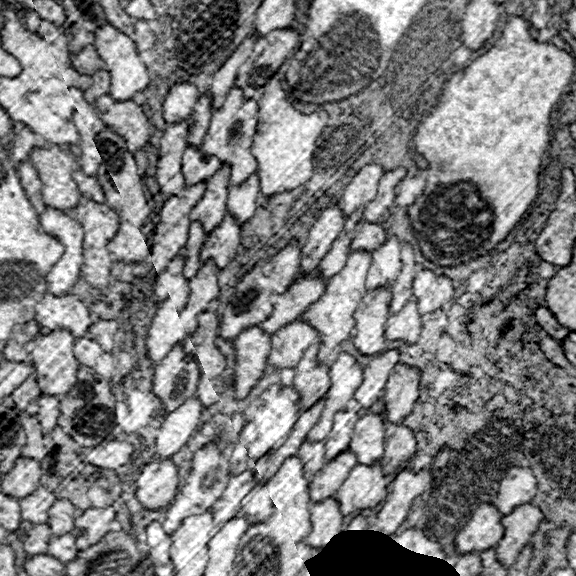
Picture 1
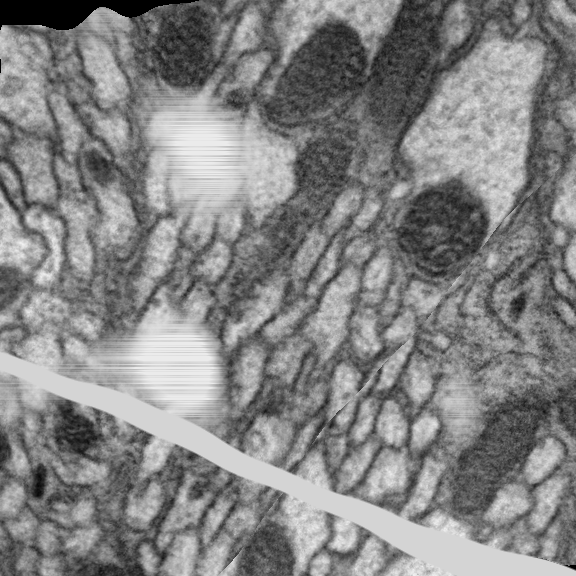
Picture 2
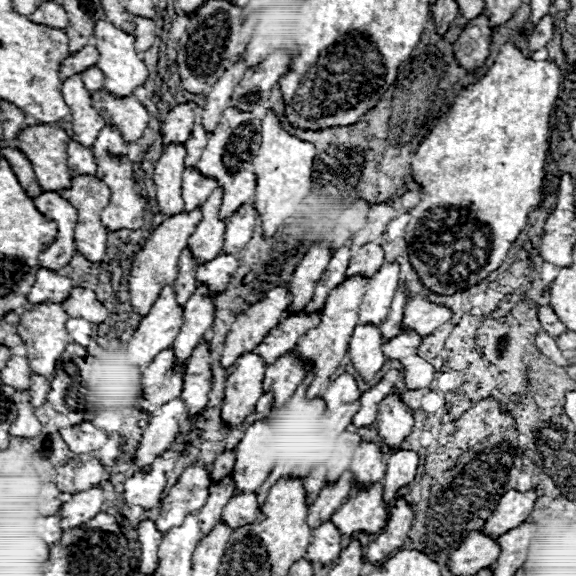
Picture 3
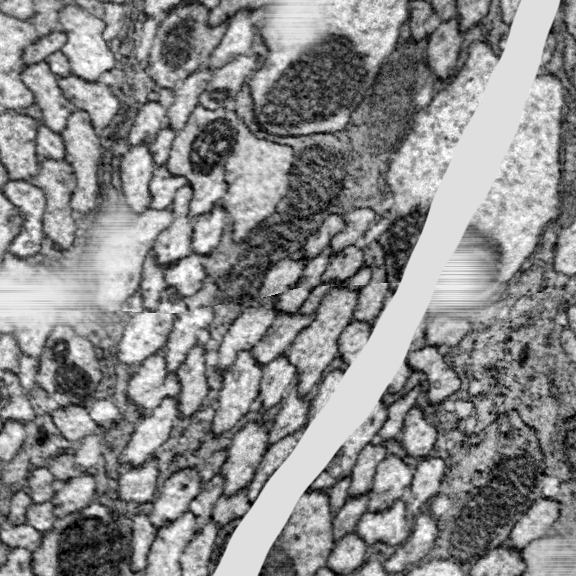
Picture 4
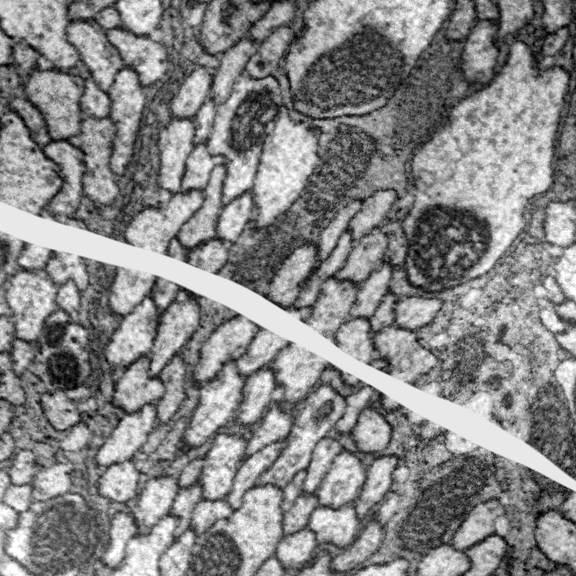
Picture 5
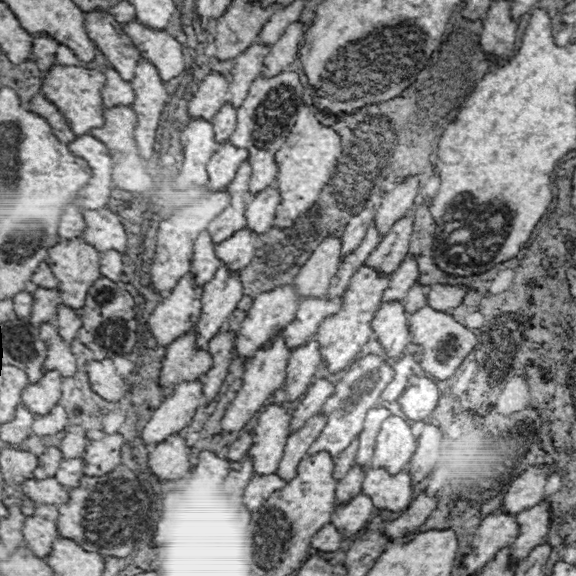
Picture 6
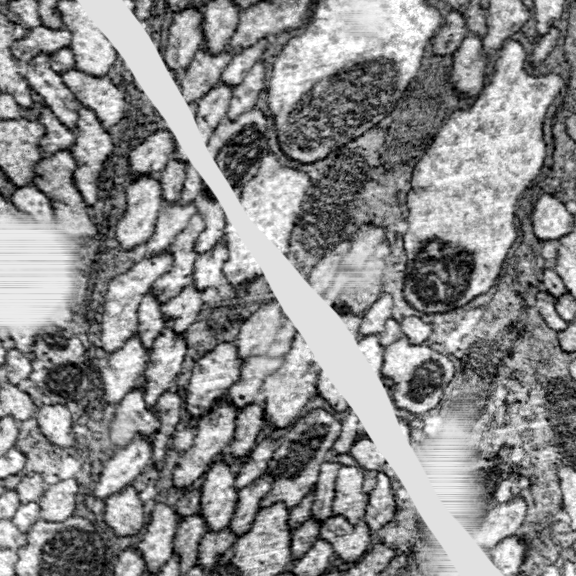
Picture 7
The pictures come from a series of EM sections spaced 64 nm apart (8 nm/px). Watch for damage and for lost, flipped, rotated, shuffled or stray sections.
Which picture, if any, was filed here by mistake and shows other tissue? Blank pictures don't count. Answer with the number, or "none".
none

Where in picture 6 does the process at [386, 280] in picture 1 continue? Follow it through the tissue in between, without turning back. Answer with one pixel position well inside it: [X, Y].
[405, 276]

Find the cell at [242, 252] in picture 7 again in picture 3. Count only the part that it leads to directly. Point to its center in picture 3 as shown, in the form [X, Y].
[284, 165]

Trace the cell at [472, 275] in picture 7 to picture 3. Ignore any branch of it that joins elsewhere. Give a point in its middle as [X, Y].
[480, 173]

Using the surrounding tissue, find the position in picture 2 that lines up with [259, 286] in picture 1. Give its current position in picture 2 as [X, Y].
[257, 294]

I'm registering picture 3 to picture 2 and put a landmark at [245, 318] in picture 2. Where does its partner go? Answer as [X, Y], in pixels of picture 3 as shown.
[250, 322]

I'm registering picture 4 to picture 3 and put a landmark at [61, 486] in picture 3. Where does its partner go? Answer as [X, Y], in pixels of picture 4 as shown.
[57, 476]

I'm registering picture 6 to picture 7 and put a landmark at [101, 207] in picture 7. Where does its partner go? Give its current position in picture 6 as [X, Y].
[154, 154]

